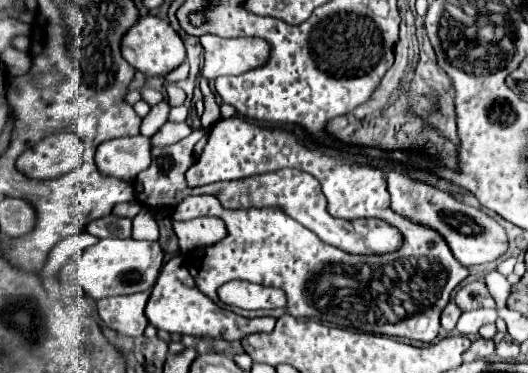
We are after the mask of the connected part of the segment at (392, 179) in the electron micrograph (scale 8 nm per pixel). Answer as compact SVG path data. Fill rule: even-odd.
M392 168L386 178L388 178L388 192L392 196L392 210L396 210L396 214L404 214L404 218L412 218L412 222L420 222L422 226L428 226L438 234L444 234L448 248L462 266L470 268L476 264L492 262L506 252L508 240L504 228L482 210L466 206L448 192L442 192L434 186L410 180L402 168Z

